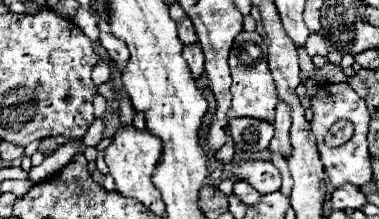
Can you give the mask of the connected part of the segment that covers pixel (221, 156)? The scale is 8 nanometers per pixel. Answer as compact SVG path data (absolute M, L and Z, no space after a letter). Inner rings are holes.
M228 126L226 127L226 137L226 144L216 153L216 159L220 165L230 162L234 155L234 142Z

